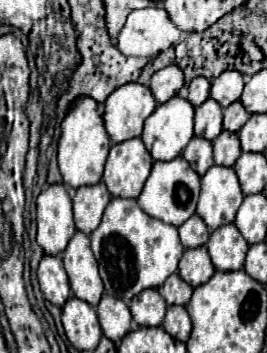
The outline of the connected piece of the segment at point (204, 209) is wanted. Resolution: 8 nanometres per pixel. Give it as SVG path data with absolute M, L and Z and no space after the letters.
M212 166L202 176L202 190L198 200L196 214L208 224L210 230L216 230L224 224L234 222L236 210L240 208L244 194L240 182L236 180L234 168Z

